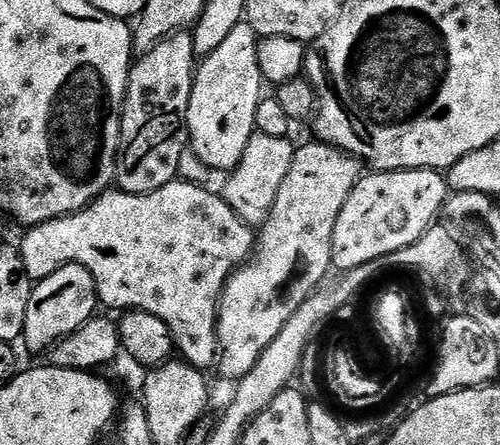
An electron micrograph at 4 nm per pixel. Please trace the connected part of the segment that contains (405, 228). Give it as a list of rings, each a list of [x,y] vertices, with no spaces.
[[[382,170],[365,173],[358,180],[354,192],[350,192],[346,204],[342,204],[342,212],[338,212],[338,224],[334,224],[332,241],[333,267],[345,272],[414,245],[439,219],[436,217],[441,217],[444,203],[449,197],[448,179],[439,170]]]

